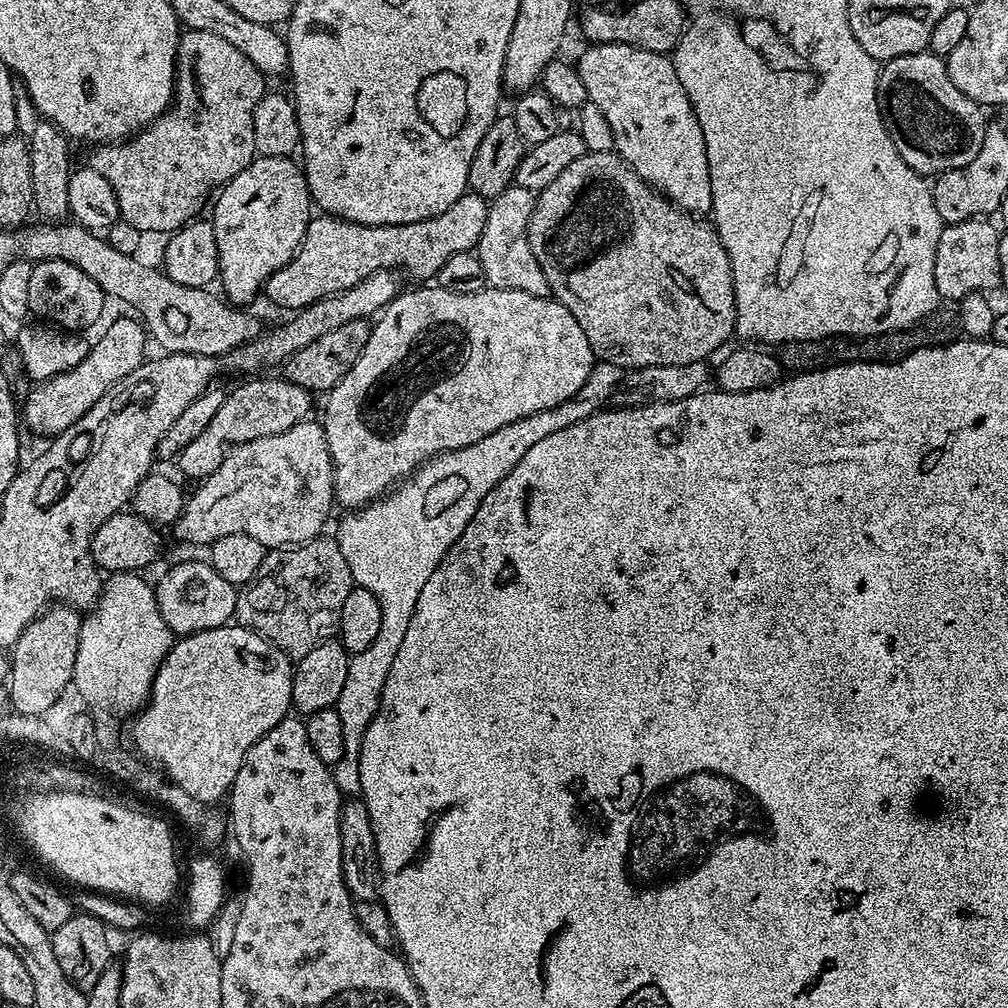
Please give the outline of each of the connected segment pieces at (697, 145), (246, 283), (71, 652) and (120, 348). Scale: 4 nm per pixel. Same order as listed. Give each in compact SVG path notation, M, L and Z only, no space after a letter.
M592 44L580 56L578 69L582 82L588 91L588 99L602 110L606 122L610 126L612 147L617 156L621 156L649 186L656 189L664 199L689 214L708 214L712 211L712 195L710 194L710 166L706 162L706 138L702 138L702 126L698 126L698 118L694 114L691 102L686 98L686 90L682 90L682 82L678 82L678 74L674 70L671 59L665 53L651 52L635 48L629 44Z
M257 156L250 162L250 166L246 166L246 170L242 170L242 174L219 189L217 196L220 197L212 208L210 219L214 238L218 242L218 284L224 287L223 295L233 305L248 306L256 295L261 295L265 282L294 258L312 220L314 205L312 196L308 193L304 169L294 161L295 159L287 156Z
M53 603L44 609L22 630L18 642L14 642L10 649L12 665L8 668L6 687L12 708L20 715L40 715L43 711L61 703L60 695L72 684L74 674L74 658L78 658L78 638L80 637L81 613L66 604Z
M122 316L89 347L86 358L71 370L37 383L22 404L22 420L36 434L54 438L84 417L118 381L143 363L148 335L139 319Z

